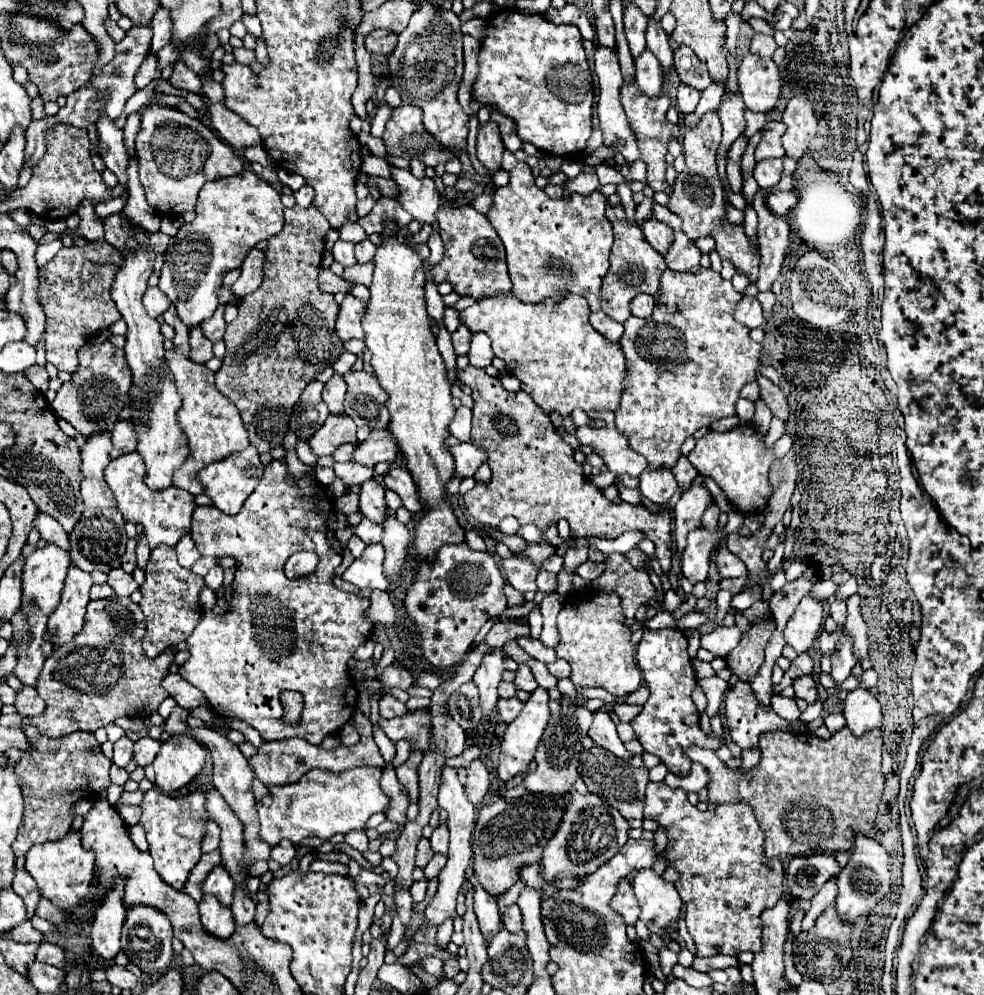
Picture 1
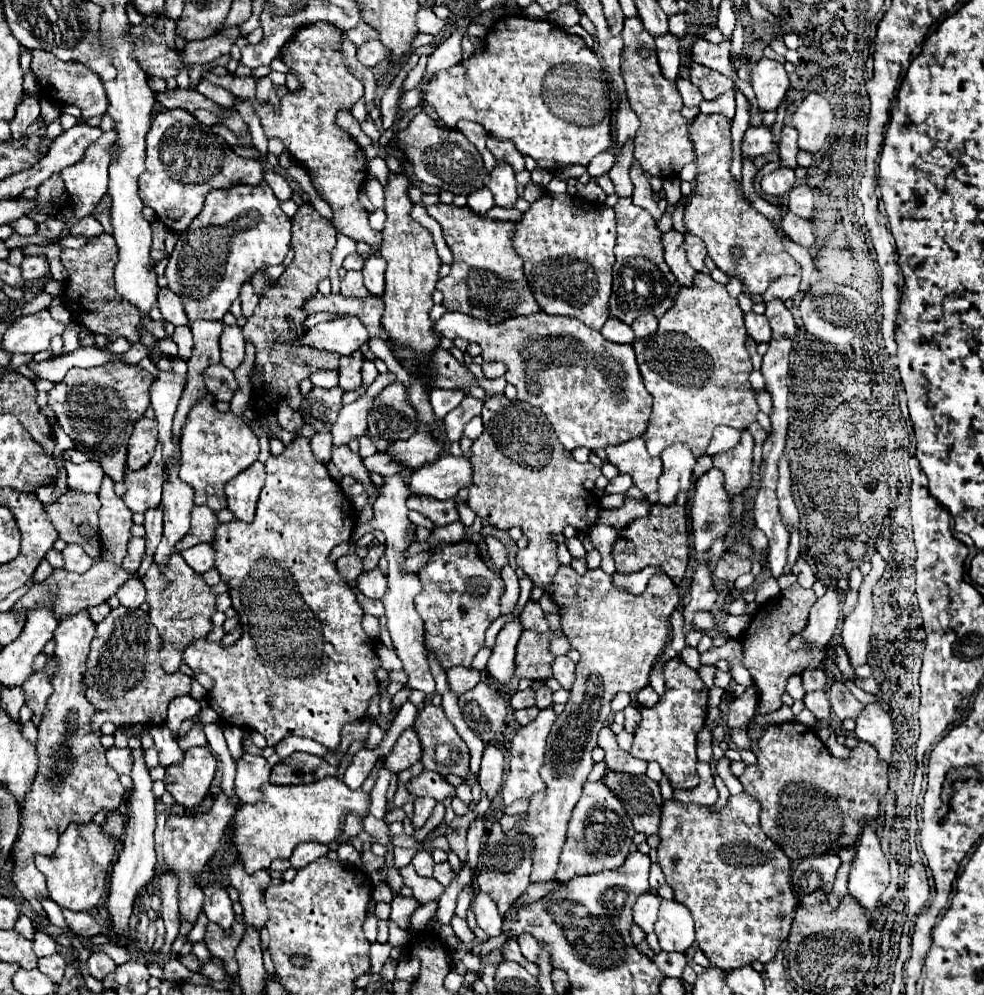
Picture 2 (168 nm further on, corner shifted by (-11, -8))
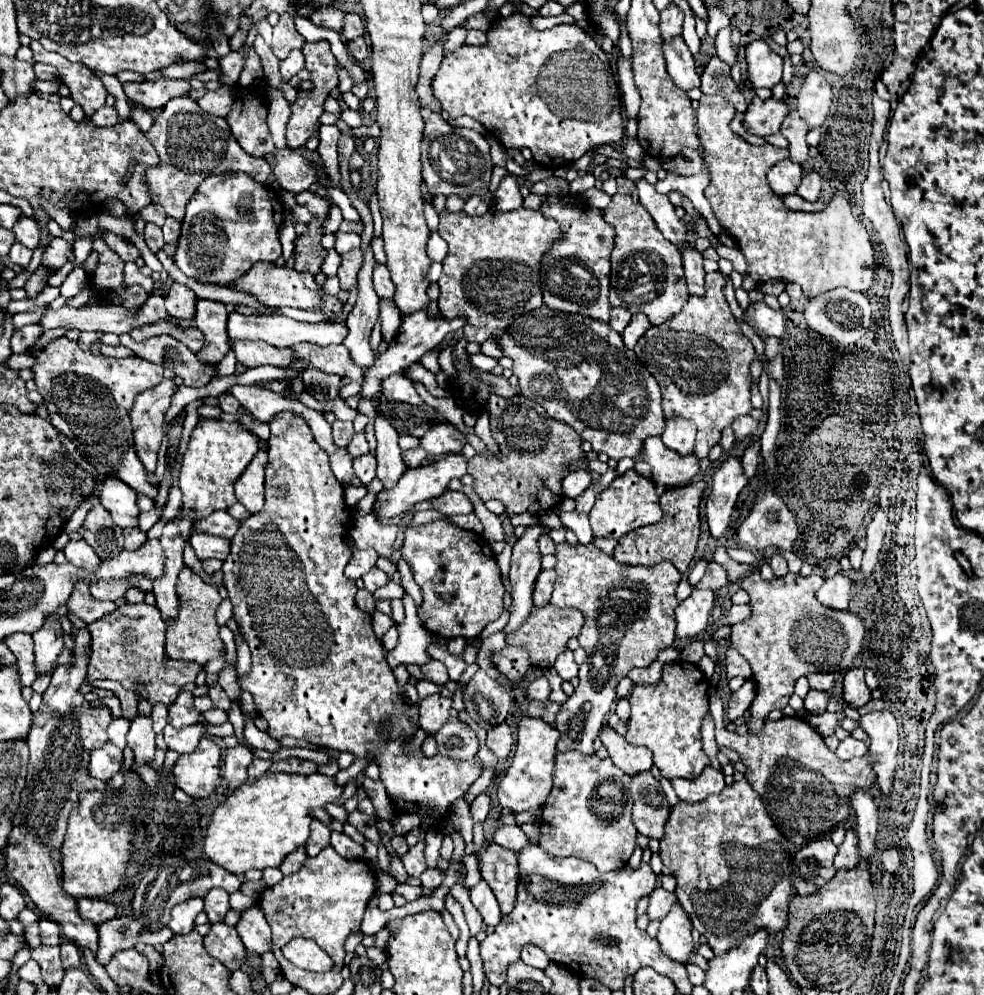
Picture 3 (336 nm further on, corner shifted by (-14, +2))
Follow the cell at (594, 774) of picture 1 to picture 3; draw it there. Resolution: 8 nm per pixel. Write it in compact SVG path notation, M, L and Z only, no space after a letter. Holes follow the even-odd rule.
M650 771L632 775L630 793L634 799L632 821L638 833L646 837L662 839L664 823L668 821L670 815L670 805L660 787L660 781Z

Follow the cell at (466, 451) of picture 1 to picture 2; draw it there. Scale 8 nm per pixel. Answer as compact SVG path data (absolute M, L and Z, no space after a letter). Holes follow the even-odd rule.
M445 455L433 465L423 465L409 479L411 495L425 495L439 501L453 499L459 489L469 487L473 477L471 465L465 457Z

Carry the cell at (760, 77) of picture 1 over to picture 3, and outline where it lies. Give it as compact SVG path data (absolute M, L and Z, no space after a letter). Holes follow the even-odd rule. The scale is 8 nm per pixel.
M754 41L746 45L746 61L748 61L748 75L754 87L774 89L782 81L784 61L778 53L770 49L766 41Z

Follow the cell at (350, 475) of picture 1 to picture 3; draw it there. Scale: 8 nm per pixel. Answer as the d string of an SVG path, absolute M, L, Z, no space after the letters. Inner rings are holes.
M408 449L408 451L402 451L402 459L408 467L418 467L424 459L428 457L428 453L424 449Z

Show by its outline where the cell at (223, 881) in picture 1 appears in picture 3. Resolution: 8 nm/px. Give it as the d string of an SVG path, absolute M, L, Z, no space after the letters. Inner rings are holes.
M212 889L208 891L208 895L204 897L204 911L210 919L210 923L216 923L216 921L222 921L224 915L228 913L230 909L230 903L228 903L228 893L224 889Z

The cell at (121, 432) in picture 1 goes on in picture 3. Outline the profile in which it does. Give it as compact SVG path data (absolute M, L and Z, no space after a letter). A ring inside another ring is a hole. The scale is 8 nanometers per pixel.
M162 379L160 385L144 391L136 397L132 409L132 427L134 427L134 443L136 455L146 467L146 471L156 469L158 449L164 439L164 413L170 407L170 397L176 391L174 379Z

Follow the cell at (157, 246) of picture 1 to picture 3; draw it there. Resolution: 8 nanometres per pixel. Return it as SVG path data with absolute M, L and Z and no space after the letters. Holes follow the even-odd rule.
M146 223L146 231L144 231L144 241L146 245L158 253L162 247L164 247L164 241L162 241L162 229L154 223Z

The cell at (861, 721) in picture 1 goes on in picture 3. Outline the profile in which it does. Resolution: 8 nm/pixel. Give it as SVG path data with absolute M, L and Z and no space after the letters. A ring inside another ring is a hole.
M870 711L862 715L860 727L868 733L868 751L876 757L874 771L882 795L888 795L894 781L898 757L898 723L890 711Z

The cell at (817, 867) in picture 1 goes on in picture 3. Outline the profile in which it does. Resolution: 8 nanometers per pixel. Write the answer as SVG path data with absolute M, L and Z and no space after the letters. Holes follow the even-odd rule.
M816 839L802 847L792 859L792 885L798 895L814 895L834 875L838 847L830 839Z

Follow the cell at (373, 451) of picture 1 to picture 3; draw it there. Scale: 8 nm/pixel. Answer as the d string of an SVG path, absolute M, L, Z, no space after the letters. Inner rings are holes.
M448 421L438 423L436 427L430 427L428 435L420 437L420 447L432 457L440 457L446 453L458 453L458 451L462 451L464 443L466 443L464 433L460 433Z

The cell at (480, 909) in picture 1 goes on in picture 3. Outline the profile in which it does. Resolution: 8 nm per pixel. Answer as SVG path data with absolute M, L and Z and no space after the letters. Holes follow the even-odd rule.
M480 881L478 885L470 887L470 899L472 899L474 907L480 911L482 919L488 927L496 927L496 923L500 923L502 911L500 911L496 897L494 897L494 893L486 881Z

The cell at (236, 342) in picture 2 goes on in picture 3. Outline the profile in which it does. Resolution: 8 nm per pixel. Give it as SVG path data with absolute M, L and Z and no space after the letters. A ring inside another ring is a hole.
M240 341L232 345L232 351L236 353L236 361L244 365L246 369L260 367L260 365L274 365L274 367L286 367L294 357L292 349L278 349L268 343L260 341Z

